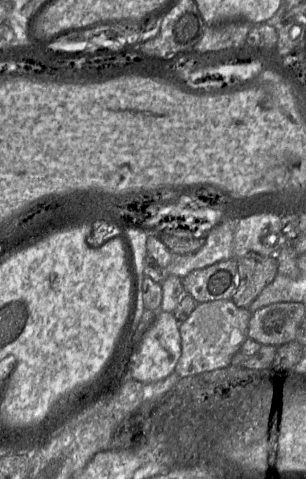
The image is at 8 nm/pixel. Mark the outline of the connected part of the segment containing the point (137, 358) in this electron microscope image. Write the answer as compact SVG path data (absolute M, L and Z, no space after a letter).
M158 311L154 323L144 333L137 351L132 356L128 378L152 383L166 378L174 371L181 357L180 324L173 313Z

